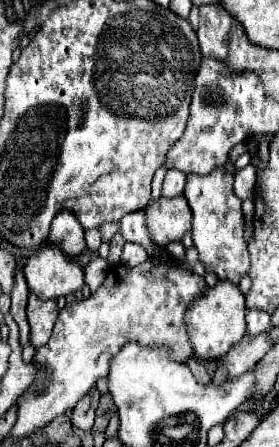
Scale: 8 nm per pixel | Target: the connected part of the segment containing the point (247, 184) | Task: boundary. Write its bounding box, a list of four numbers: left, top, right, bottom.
[235,163,257,199]

